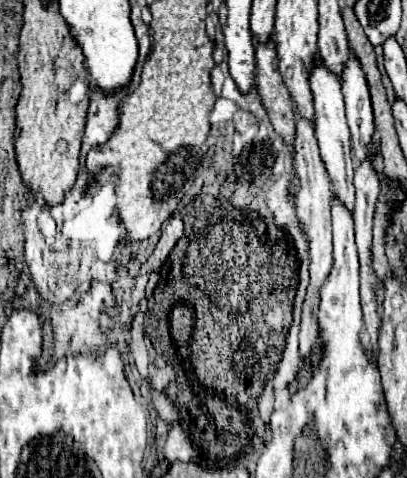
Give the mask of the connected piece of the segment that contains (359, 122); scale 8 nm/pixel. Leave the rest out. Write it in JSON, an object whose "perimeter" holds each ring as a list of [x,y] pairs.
{"perimeter":[[[350,48],[350,60],[348,64],[344,64],[344,70],[340,74],[340,82],[346,102],[346,118],[352,132],[352,156],[358,162],[362,162],[368,154],[366,152],[368,142],[374,138],[374,118],[372,118],[368,82],[362,64],[354,56],[352,48]]]}

